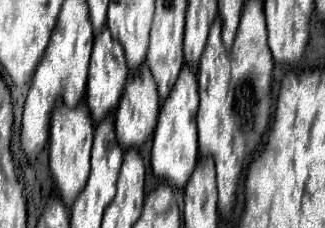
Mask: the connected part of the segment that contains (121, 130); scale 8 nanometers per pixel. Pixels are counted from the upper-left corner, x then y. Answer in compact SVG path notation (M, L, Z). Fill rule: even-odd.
M147 64L137 68L137 76L129 76L125 96L115 112L115 132L123 148L141 146L155 130L159 114L157 84Z

